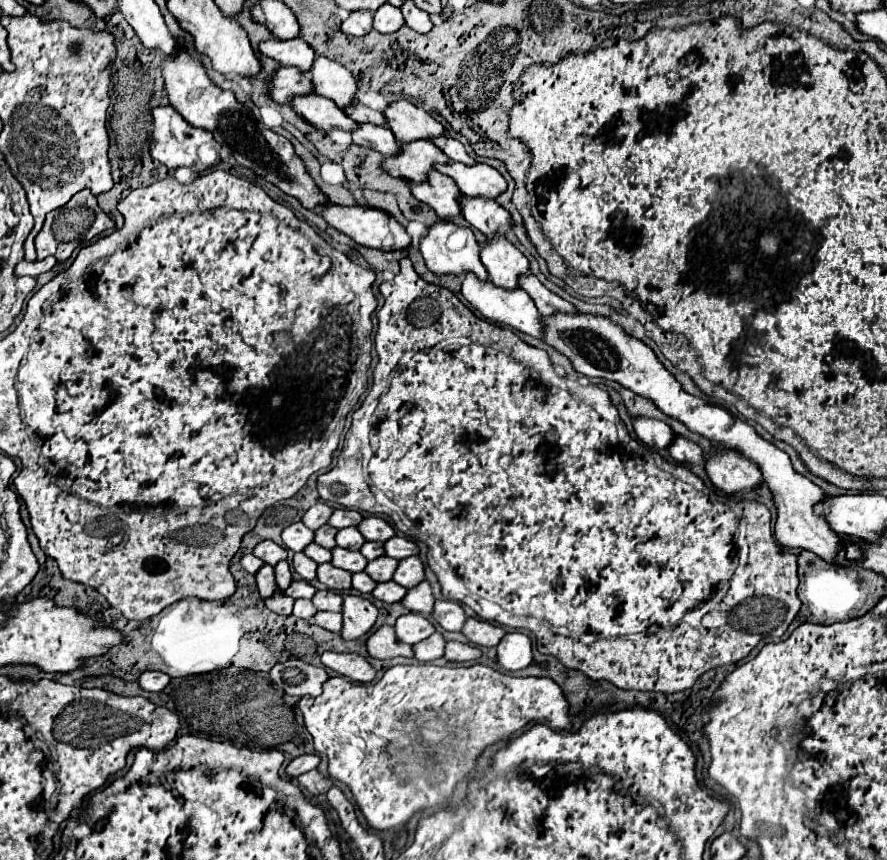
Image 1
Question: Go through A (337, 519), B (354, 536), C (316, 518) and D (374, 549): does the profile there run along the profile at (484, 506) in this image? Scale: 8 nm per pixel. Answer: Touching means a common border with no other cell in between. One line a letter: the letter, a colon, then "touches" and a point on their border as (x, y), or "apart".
A: touches (354, 509)
B: apart
C: touches (326, 501)
D: apart

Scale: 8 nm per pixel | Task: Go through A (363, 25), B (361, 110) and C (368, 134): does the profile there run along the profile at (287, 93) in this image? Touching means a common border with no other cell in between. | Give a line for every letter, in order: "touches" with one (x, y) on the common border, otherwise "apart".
A: apart
B: apart
C: apart

